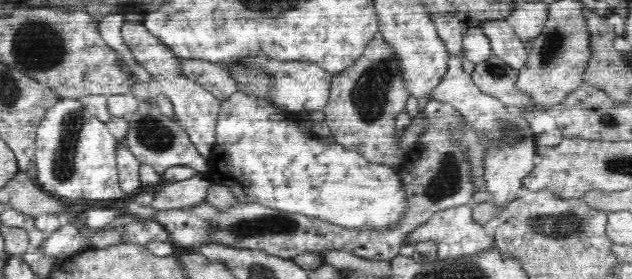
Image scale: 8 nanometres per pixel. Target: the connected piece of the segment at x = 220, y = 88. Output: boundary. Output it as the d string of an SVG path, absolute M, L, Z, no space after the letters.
M182 59L180 60L180 73L193 82L201 84L210 92L214 92L221 102L238 90L237 82L231 77L229 69L212 61Z

